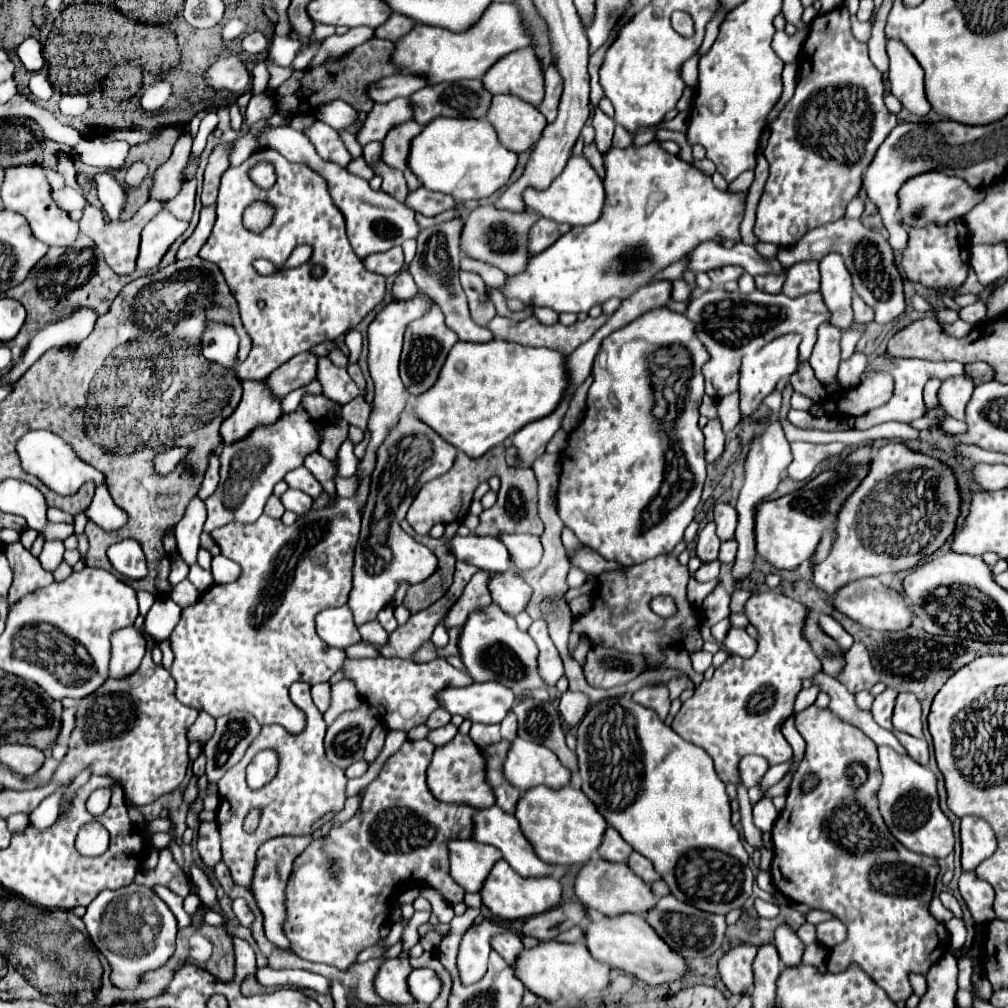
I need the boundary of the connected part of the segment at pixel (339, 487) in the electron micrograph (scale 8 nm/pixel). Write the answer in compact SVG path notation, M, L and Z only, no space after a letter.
M356 472L354 476L350 476L350 478L336 476L336 492L338 492L338 496L342 494L344 498L350 498L350 496L356 494L358 486L360 486L360 476L358 476L358 472Z

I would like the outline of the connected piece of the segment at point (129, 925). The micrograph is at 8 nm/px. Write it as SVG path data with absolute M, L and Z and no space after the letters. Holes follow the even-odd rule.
M130 884L122 890L102 890L82 916L86 930L96 948L112 966L112 982L120 990L134 990L140 986L136 976L160 968L172 954L176 942L176 918L170 908L148 886ZM134 894L134 900L132 896ZM128 906L134 908L128 908Z

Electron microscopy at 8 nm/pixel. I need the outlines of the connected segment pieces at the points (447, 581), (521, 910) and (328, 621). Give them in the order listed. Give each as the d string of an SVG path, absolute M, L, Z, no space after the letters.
M426 536L424 544L436 554L436 558L438 558L438 570L428 580L424 580L420 584L414 584L408 590L408 594L404 598L404 606L412 614L428 608L430 604L434 604L436 600L440 600L446 594L446 590L452 584L452 574L454 574L454 564L456 564L454 554L446 548L448 546L446 538L434 540L430 536Z
M500 860L488 880L484 882L484 888L480 892L482 902L492 910L492 914L504 918L504 920L518 920L518 918L528 918L540 912L546 912L552 906L558 906L562 900L562 886L556 878L522 878L516 874L506 860Z
M348 606L320 610L320 614L318 614L318 634L326 644L336 646L340 650L346 650L354 642L360 642L360 632L354 626L352 612L350 612Z

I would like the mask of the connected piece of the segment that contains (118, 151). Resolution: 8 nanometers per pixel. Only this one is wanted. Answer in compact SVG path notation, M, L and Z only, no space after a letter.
M80 140L74 150L78 158L88 166L98 166L104 170L122 170L126 168L126 156L128 156L130 144L124 140Z

